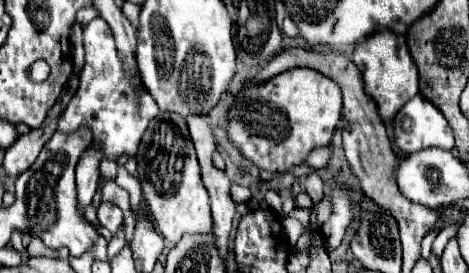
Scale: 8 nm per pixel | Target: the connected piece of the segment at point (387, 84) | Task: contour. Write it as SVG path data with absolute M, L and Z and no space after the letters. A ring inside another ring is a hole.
M392 31L374 33L372 37L356 45L352 61L362 73L364 89L378 105L378 115L382 121L394 119L398 109L402 109L402 105L406 105L406 101L410 101L410 97L418 93L418 69L414 65L414 59L410 57L406 37L402 35L396 35Z

